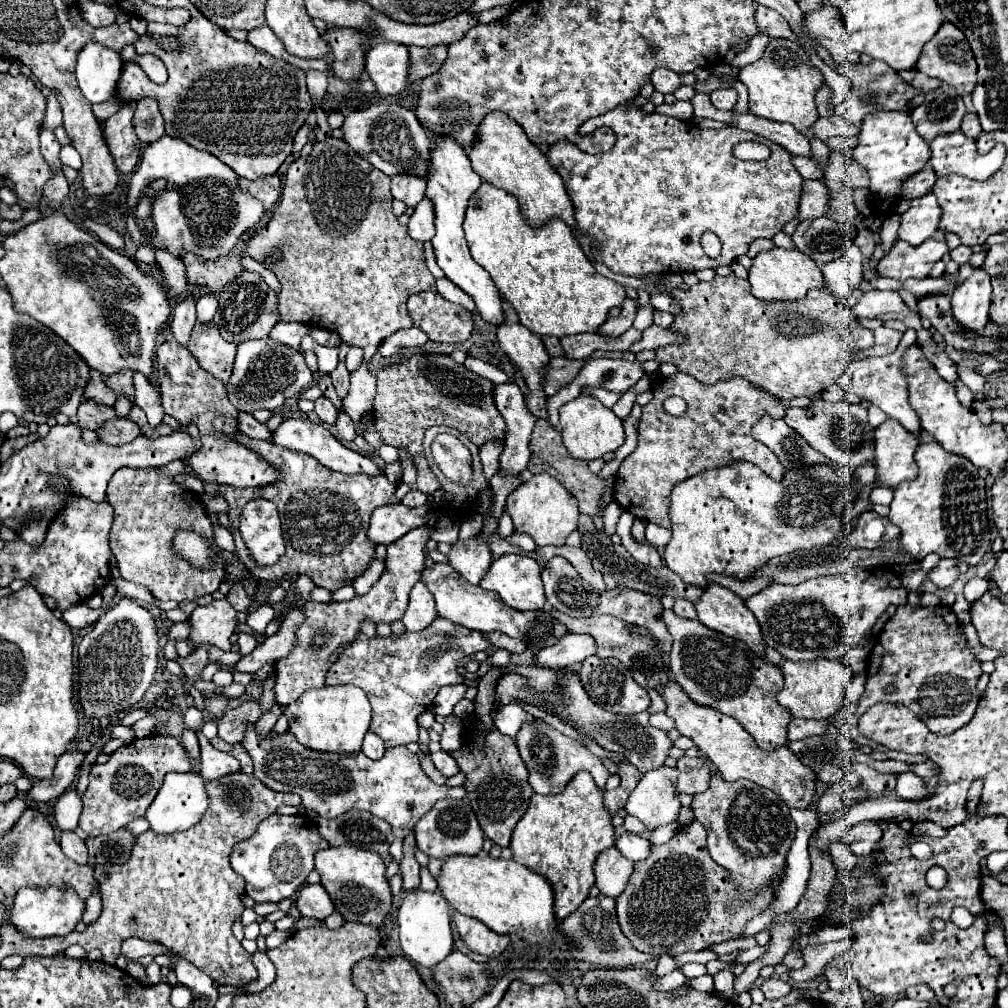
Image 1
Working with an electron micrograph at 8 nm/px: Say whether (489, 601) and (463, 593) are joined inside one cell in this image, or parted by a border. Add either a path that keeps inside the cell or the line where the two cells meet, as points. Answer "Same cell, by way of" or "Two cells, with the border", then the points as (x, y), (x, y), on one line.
Same cell, by way of (476, 597)

